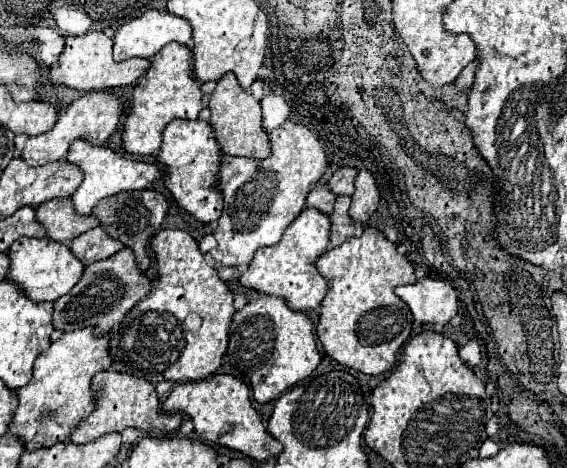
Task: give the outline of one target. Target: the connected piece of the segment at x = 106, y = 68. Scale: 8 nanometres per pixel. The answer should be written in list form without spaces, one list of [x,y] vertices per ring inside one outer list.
[[[87,32],[83,36],[67,36],[65,38],[65,50],[61,52],[59,60],[49,68],[49,82],[53,84],[65,84],[75,90],[105,90],[105,88],[117,88],[117,86],[129,86],[137,82],[139,76],[143,76],[149,70],[151,60],[149,58],[129,58],[125,62],[113,60],[113,38],[97,32]]]

